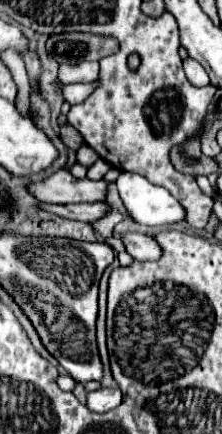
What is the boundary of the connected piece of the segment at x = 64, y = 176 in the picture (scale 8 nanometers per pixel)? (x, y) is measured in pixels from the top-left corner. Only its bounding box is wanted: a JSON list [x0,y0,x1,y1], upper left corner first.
[27,169,107,203]

